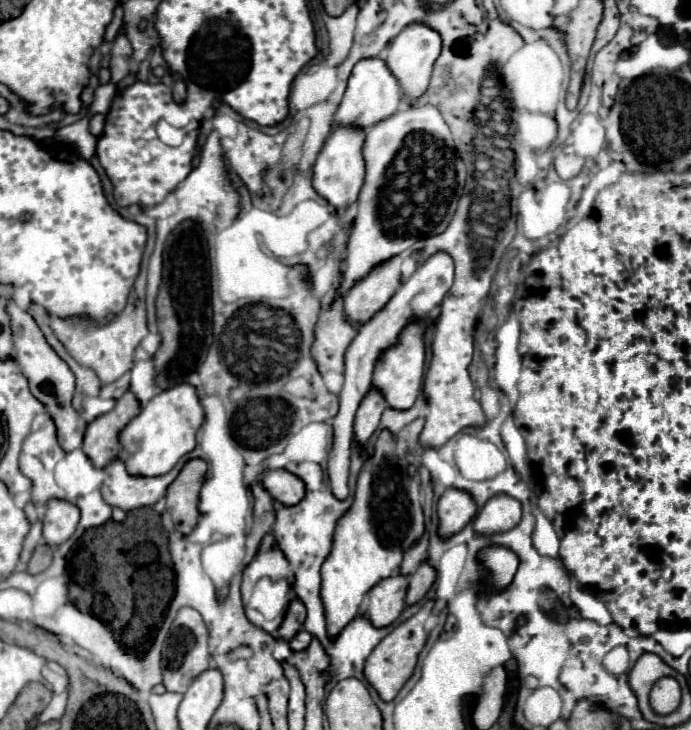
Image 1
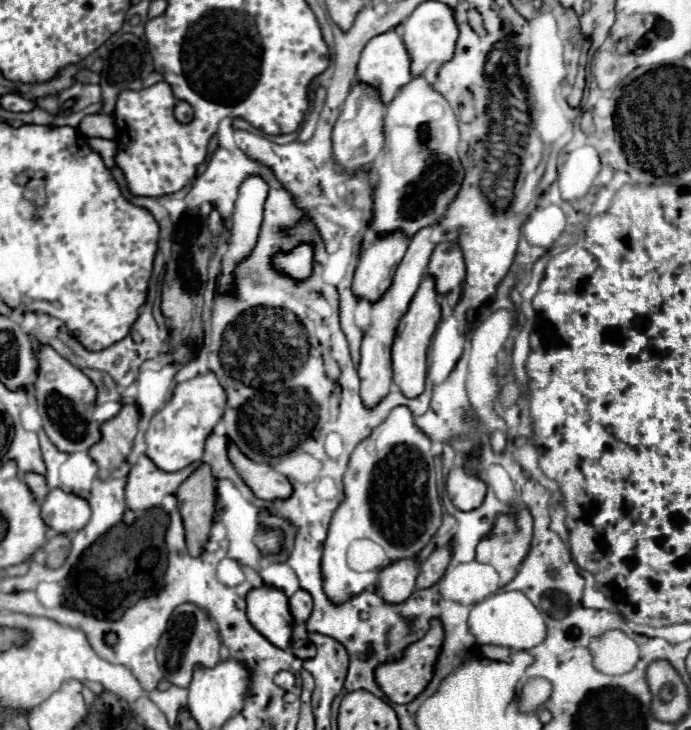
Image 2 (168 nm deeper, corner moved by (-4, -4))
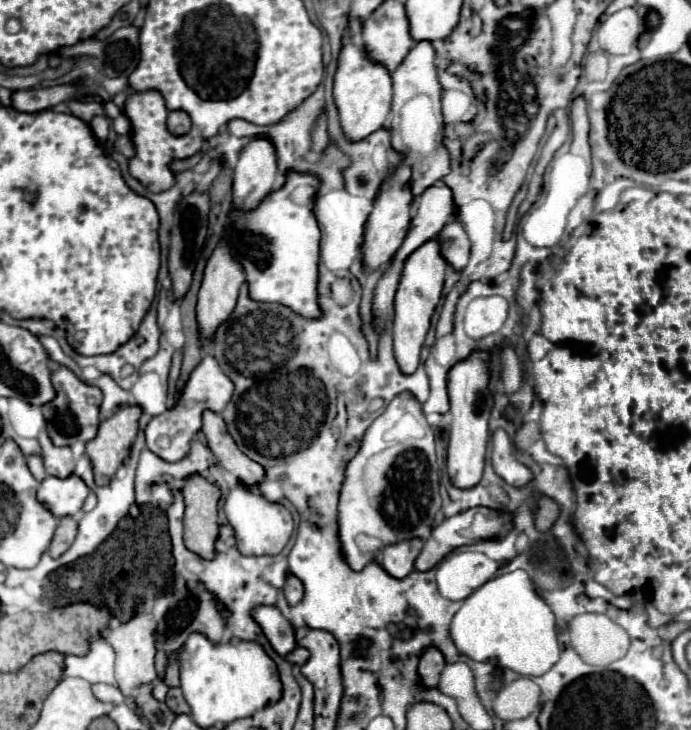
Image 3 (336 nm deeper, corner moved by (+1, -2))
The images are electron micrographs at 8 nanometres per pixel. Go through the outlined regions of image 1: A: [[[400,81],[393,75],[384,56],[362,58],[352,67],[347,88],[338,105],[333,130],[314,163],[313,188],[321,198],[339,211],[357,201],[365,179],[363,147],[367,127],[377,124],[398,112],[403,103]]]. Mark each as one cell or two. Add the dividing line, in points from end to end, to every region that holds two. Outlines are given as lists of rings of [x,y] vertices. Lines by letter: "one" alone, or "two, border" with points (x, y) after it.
A: two, border (333, 128), (336, 125), (353, 124), (365, 129)

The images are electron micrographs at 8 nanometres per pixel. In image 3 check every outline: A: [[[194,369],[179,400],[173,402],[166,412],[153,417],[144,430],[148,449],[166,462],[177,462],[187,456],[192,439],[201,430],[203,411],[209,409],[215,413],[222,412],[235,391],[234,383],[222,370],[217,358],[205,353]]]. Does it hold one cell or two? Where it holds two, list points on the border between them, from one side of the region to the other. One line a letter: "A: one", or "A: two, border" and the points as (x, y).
A: one

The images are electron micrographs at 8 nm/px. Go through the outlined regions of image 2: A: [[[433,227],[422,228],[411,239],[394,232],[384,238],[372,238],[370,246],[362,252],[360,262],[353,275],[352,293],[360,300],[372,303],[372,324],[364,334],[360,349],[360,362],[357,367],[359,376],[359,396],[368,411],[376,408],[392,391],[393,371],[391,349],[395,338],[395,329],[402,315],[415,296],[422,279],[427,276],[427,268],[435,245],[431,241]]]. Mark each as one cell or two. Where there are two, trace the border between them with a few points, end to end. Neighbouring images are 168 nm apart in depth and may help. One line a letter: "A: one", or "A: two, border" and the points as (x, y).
A: two, border (409, 239), (407, 249), (395, 270), (391, 285), (372, 303)

